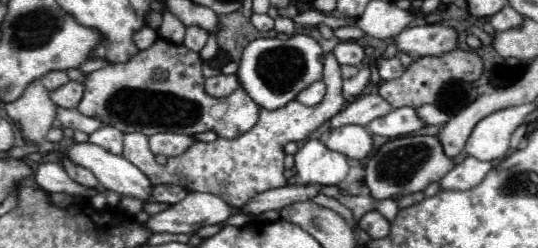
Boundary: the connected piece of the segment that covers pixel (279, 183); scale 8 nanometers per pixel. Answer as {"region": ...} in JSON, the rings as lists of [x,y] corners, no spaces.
{"region":[[[332,53],[324,55],[324,83],[326,95],[324,99],[314,105],[306,107],[302,103],[286,103],[280,109],[260,109],[258,123],[242,133],[236,139],[216,139],[212,143],[196,143],[186,153],[178,157],[170,157],[166,165],[158,165],[154,161],[154,153],[150,150],[148,137],[142,133],[126,133],[124,135],[123,156],[136,165],[152,185],[174,183],[182,185],[188,191],[204,191],[214,193],[226,199],[230,207],[242,209],[254,195],[264,193],[274,187],[284,187],[284,145],[288,141],[304,141],[312,131],[316,131],[322,123],[326,123],[332,115],[342,111],[344,97],[342,97],[342,77],[340,65]]]}

